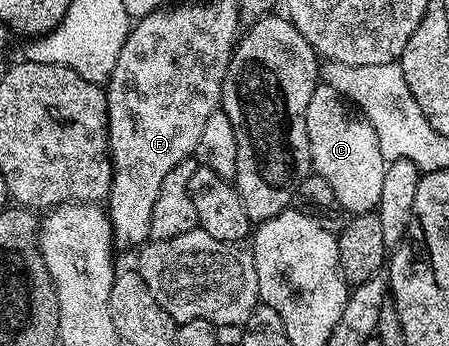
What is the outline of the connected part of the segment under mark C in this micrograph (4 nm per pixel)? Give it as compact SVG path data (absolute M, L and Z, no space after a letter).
M320 83L311 96L307 134L314 173L326 178L340 204L351 214L374 211L380 202L387 161L382 158L374 128L353 113L344 97L329 84Z

